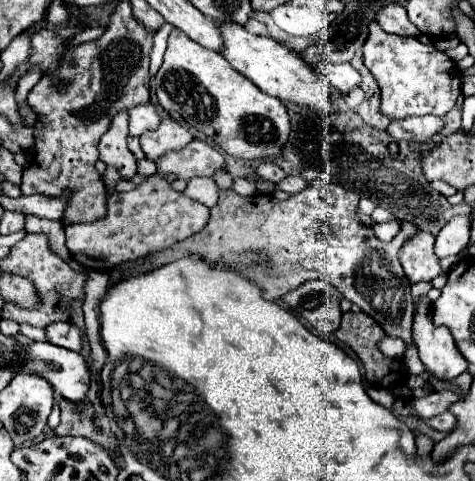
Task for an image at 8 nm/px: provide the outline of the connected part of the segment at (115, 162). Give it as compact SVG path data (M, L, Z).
M118 114L110 130L100 138L100 160L104 164L112 164L120 172L122 180L130 180L138 170L138 162L134 154L128 150L126 138L128 138L128 114Z

